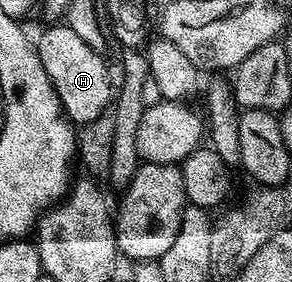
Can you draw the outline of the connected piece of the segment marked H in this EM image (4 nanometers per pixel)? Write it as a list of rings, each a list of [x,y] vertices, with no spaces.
[[[56,22],[35,41],[36,53],[42,58],[42,66],[54,86],[64,108],[64,115],[73,125],[83,126],[94,122],[94,118],[105,115],[114,100],[114,80],[108,77],[105,57],[86,46],[78,34],[67,23]]]

